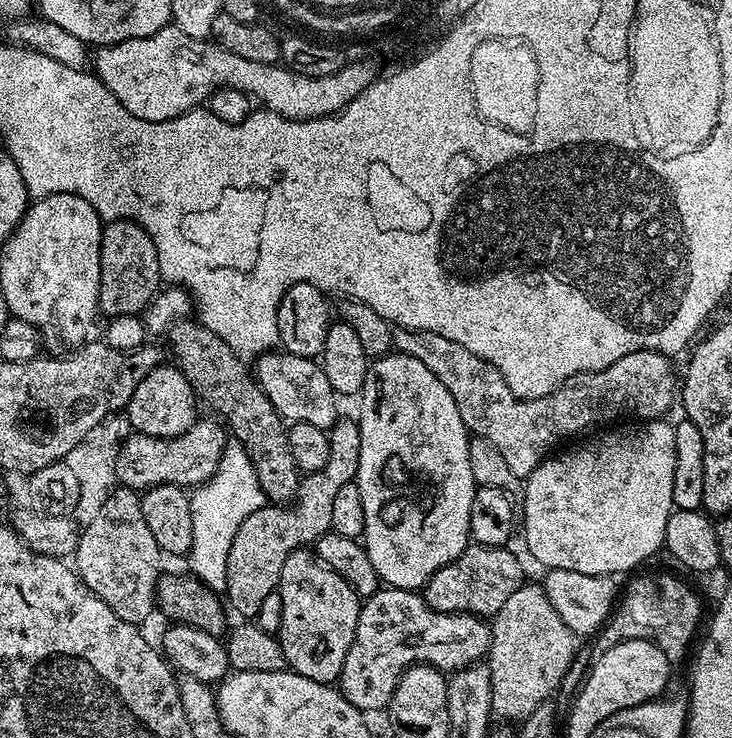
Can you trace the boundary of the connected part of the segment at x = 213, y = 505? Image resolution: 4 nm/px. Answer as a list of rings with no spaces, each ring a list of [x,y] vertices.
[[[235,442],[225,443],[224,453],[218,462],[218,470],[214,470],[210,479],[205,484],[199,485],[190,497],[193,544],[188,550],[186,561],[192,567],[191,575],[196,578],[206,578],[202,576],[223,578],[226,574],[226,558],[230,558],[230,542],[234,542],[234,534],[238,530],[238,526],[242,526],[242,522],[246,522],[246,518],[250,514],[254,514],[254,510],[265,507],[266,504],[264,491],[258,482],[258,474],[254,474],[254,466],[250,462],[248,451]]]

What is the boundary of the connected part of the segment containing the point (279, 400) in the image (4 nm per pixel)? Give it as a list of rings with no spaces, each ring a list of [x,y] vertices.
[[[272,350],[261,355],[255,364],[254,375],[257,384],[266,394],[266,398],[270,398],[274,410],[278,410],[278,414],[283,416],[285,421],[310,422],[310,426],[318,426],[325,430],[331,429],[336,423],[338,397],[336,391],[330,386],[324,369],[315,359]]]

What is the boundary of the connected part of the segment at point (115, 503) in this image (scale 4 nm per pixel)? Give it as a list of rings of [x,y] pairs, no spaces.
[[[117,487],[102,502],[98,514],[83,525],[74,553],[74,567],[81,582],[118,618],[137,626],[154,612],[156,586],[162,575],[161,550],[146,526],[140,499],[135,491]]]

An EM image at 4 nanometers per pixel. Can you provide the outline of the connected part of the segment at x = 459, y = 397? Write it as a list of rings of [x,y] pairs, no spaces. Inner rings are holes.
[[[400,330],[395,333],[394,344],[399,351],[405,352],[410,358],[418,358],[422,366],[430,366],[434,370],[434,378],[450,390],[450,398],[458,406],[458,414],[462,414],[462,422],[468,427],[472,436],[480,436],[486,442],[491,442],[498,449],[502,458],[510,465],[510,470],[521,478],[527,478],[532,471],[553,455],[555,444],[567,436],[576,436],[583,428],[591,424],[600,424],[603,420],[616,420],[620,415],[633,416],[632,420],[643,422],[667,417],[672,403],[678,400],[678,372],[672,369],[672,364],[663,352],[640,350],[634,354],[626,354],[626,358],[618,358],[601,372],[579,372],[569,378],[561,388],[551,392],[549,396],[533,400],[519,400],[506,386],[506,378],[490,362],[478,358],[478,354],[470,354],[466,346],[458,346],[458,342],[450,342],[450,338],[442,338],[442,334],[433,332],[413,332]]]

